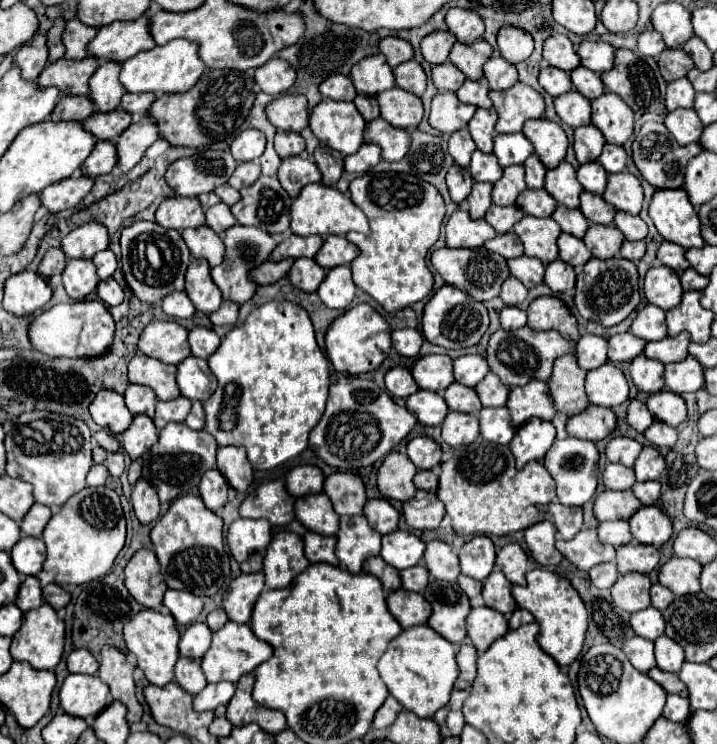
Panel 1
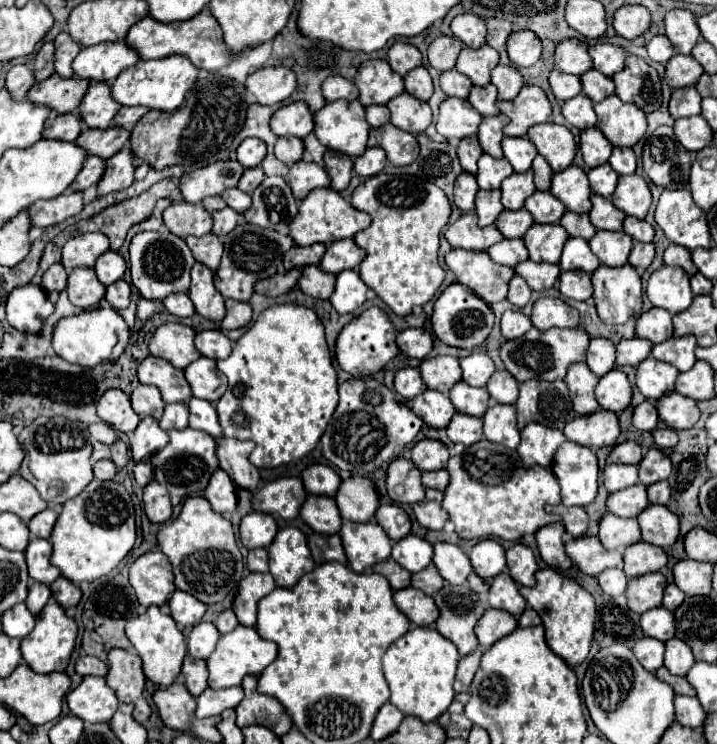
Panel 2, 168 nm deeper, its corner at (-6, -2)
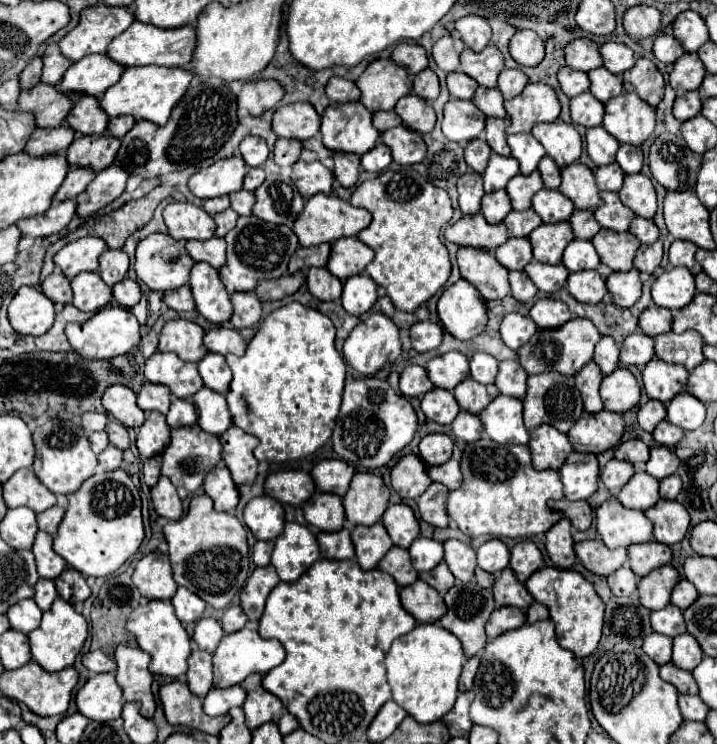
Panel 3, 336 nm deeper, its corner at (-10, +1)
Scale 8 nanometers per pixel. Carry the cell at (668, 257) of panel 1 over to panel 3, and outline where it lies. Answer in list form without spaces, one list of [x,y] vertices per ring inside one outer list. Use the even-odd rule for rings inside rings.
[[[675,240],[671,244],[671,250],[669,250],[669,262],[673,266],[685,266],[689,268],[693,274],[699,272],[699,264],[695,260],[695,252],[697,252],[697,246],[693,242],[685,242],[685,240]]]

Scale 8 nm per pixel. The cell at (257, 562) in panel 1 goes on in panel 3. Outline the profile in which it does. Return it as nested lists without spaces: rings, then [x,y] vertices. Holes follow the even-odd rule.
[[[255,542],[255,546],[253,546],[255,566],[269,566],[271,552],[273,552],[273,542]]]

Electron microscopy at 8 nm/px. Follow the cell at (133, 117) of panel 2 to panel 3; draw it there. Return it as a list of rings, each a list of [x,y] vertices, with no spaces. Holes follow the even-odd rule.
[[[129,114],[111,118],[109,120],[109,134],[111,136],[117,136],[117,138],[123,138],[133,128],[133,124],[135,124],[135,118],[131,118]]]

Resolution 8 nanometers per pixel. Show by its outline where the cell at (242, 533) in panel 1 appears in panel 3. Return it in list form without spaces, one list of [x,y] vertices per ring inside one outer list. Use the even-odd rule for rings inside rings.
[[[257,496],[245,506],[245,524],[257,540],[275,540],[283,532],[283,506],[273,498]]]

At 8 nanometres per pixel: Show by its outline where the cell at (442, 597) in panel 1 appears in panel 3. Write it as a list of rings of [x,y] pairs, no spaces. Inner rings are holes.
[[[475,580],[463,584],[463,582],[457,582],[447,594],[445,594],[445,604],[447,604],[447,614],[439,620],[439,624],[453,632],[461,644],[463,644],[463,650],[465,650],[465,656],[471,658],[475,654],[479,654],[485,644],[487,644],[487,636],[485,636],[485,622],[489,620],[489,614],[493,612],[495,608],[495,602],[493,602],[493,594],[485,588],[481,588]]]

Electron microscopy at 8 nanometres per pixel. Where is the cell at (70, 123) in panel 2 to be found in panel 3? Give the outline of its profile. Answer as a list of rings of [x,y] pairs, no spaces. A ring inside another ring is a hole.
[[[63,124],[59,128],[35,128],[31,140],[25,146],[25,152],[41,156],[41,154],[55,154],[69,148],[75,138],[75,130]]]

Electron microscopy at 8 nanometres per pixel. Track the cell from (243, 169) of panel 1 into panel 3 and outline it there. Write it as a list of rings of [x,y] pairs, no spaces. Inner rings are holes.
[[[249,168],[247,174],[245,174],[243,188],[247,188],[247,190],[253,192],[255,188],[259,188],[259,186],[263,184],[263,180],[265,180],[265,172],[263,172],[263,168]]]

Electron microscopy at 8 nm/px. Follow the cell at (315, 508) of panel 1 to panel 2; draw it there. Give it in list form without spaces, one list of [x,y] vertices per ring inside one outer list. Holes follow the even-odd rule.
[[[307,497],[301,505],[301,519],[317,533],[337,533],[341,529],[341,515],[331,497]]]

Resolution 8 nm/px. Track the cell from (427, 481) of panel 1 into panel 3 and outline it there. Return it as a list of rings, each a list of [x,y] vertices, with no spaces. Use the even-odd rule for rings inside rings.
[[[449,460],[441,466],[431,466],[429,476],[433,482],[441,482],[445,484],[449,490],[455,490],[461,486],[461,470],[459,470],[459,462],[457,460]]]

